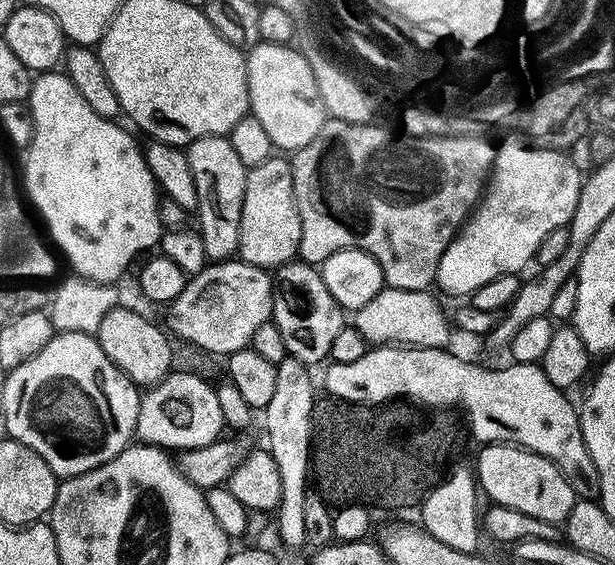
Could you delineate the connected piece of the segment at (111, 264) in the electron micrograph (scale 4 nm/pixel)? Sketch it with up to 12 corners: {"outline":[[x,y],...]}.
{"outline":[[64,71],[27,103],[25,188],[78,277],[163,231],[142,145]]}

